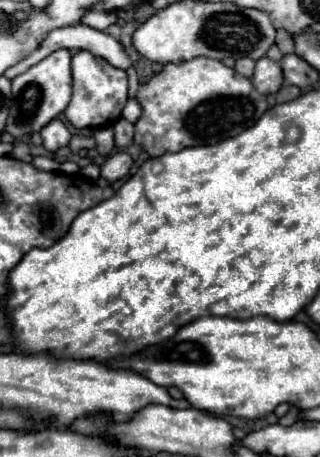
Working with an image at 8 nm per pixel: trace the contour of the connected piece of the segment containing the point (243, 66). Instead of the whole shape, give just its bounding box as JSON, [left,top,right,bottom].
[234,58,254,78]

